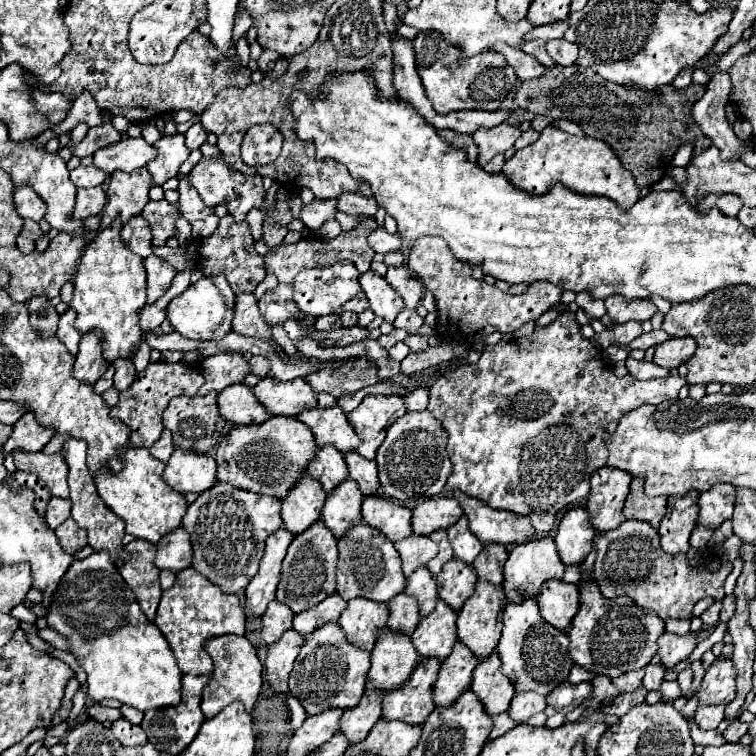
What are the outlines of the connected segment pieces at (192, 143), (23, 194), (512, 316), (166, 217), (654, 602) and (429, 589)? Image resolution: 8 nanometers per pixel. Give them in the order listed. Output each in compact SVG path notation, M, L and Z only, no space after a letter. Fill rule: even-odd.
M195 122L195 124L189 126L189 130L185 132L185 144L189 146L189 150L199 148L205 140L207 140L207 130L203 128L201 122Z
M17 186L13 198L15 198L15 206L21 218L31 218L39 222L45 216L47 204L31 190L31 186Z
M443 238L415 240L407 266L425 284L425 288L431 290L435 296L437 336L443 342L467 342L467 338L479 334L489 324L505 334L511 334L521 324L529 320L537 320L545 310L559 304L561 294L563 294L563 290L559 290L559 286L551 282L535 282L523 294L513 296L513 294L501 292L493 284L475 280L471 276L471 266L467 266L467 262L455 260L453 254L447 250L447 242L443 242Z
M157 200L149 202L141 214L149 224L153 232L153 246L165 246L165 240L177 234L175 222L179 218L179 212L173 204L167 200Z
M625 520L597 540L593 576L605 598L629 596L637 606L657 612L663 620L691 618L691 610L701 598L711 596L713 600L723 600L725 596L723 582L731 574L733 564L729 560L721 560L719 570L709 570L709 560L711 558L701 558L701 566L693 566L687 554L667 554L659 544L659 532L655 526L649 522Z
M419 566L419 570L415 570L409 578L407 578L407 586L405 592L415 596L419 602L419 614L427 616L431 614L431 610L437 604L437 582L435 576L427 570L427 566Z

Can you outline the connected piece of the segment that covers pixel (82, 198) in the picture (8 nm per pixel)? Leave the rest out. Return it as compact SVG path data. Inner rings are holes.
M103 186L95 188L79 188L77 190L77 206L75 206L75 218L87 218L93 214L101 214L105 206L105 190Z

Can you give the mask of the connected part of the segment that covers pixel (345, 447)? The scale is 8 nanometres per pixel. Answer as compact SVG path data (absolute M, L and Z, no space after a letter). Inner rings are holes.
M339 406L311 408L303 414L297 414L295 418L311 428L317 446L333 444L339 452L351 452L361 442Z

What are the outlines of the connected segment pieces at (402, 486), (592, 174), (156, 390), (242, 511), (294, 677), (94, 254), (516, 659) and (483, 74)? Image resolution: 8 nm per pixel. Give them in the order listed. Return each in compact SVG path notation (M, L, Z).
M429 410L407 412L405 416L397 418L387 430L387 438L375 456L375 462L379 466L381 492L407 508L413 508L417 502L437 496L453 470L445 446L447 432L441 422L431 416Z
M553 126L541 130L539 140L531 146L517 150L513 158L505 162L503 174L507 174L507 178L511 178L517 188L533 194L543 194L551 190L553 184L561 182L583 196L607 196L621 208L631 208L639 200L639 188L631 172L621 166L619 158L605 142L591 136L577 138Z
M153 362L147 366L143 374L135 378L129 390L121 392L119 404L111 408L111 418L119 418L131 428L131 446L133 448L149 448L153 442L159 440L163 426L161 426L161 414L175 396L195 396L201 384L205 382L203 374L197 366L187 366L183 362L177 364L165 364L165 362Z
M217 482L211 490L199 494L183 516L183 530L189 532L193 544L191 566L223 592L237 594L255 576L263 556L265 538L283 526L279 510L279 498L253 494L249 490Z
M337 622L319 626L311 638L305 640L295 666L289 674L289 692L301 700L307 714L319 714L327 708L353 708L359 704L369 670L369 652L359 650L347 642Z
M115 220L111 226L97 232L95 238L89 240L85 254L77 264L75 296L71 300L71 308L77 312L75 328L81 334L91 330L101 332L103 356L107 364L113 364L117 358L133 358L137 354L143 338L139 312L147 304L143 258L125 248L119 232L121 222Z
M525 598L519 604L507 602L503 612L503 634L497 650L503 662L501 670L505 676L511 678L517 692L535 690L537 694L547 696L555 686L565 682L573 666L573 658L569 656L567 648L569 648L567 634L541 618L539 606L533 598Z
M419 32L413 40L417 72L423 80L425 92L439 114L455 110L499 110L507 94L517 86L519 78L499 52L483 52L471 58L461 58L459 46L447 42L439 32Z

